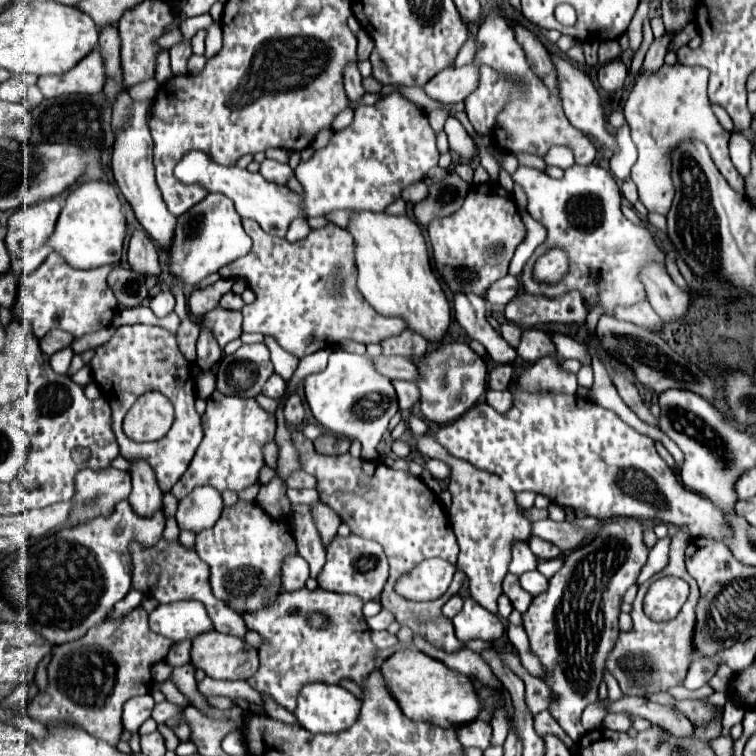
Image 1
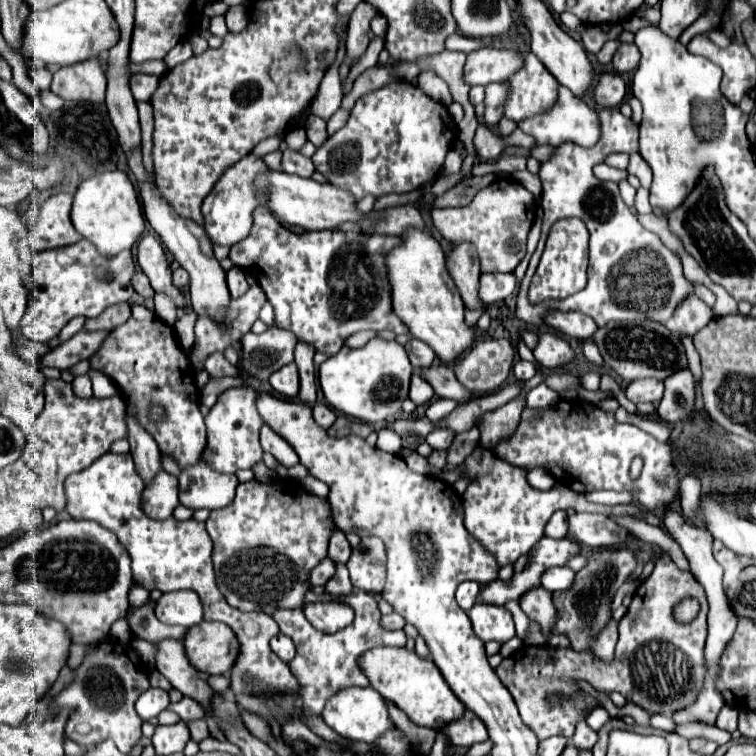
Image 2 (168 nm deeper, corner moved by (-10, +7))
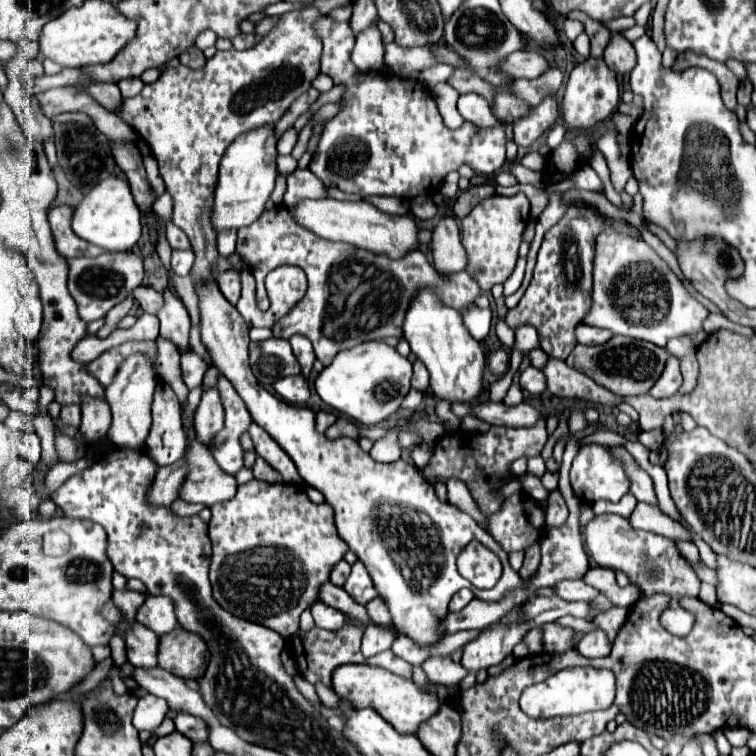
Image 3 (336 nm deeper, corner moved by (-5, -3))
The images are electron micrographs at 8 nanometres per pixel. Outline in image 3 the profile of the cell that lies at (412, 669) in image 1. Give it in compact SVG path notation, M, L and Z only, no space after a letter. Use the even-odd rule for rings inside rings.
M340 665L332 671L332 691L346 699L352 707L372 707L378 709L382 719L386 719L398 733L416 733L418 725L438 713L440 701L436 693L422 691L414 681L394 675L382 667L370 665Z

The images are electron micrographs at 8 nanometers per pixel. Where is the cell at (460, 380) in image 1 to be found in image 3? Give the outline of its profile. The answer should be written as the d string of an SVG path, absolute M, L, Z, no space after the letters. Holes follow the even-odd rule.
M496 349L488 355L488 367L494 375L504 375L508 371L508 365L510 365L510 357L508 357L508 351L506 349Z

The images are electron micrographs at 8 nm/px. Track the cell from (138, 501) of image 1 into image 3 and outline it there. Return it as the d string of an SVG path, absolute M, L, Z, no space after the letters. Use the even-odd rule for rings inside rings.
M142 353L130 355L122 361L118 375L112 379L110 387L106 387L106 401L112 409L112 425L108 431L108 439L114 445L130 447L130 449L144 445L150 425L152 425L150 407L152 407L152 395L154 395L156 385L158 385L158 377L154 373L152 361L146 355Z

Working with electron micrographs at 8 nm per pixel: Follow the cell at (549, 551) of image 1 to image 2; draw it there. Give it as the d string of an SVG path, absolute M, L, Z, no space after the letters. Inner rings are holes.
M565 511L553 513L553 517L545 525L545 537L551 537L551 539L567 537L567 513Z

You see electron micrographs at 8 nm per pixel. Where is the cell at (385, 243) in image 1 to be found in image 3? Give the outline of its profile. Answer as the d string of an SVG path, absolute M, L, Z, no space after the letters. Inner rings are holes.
M422 289L410 303L404 321L404 339L410 343L412 353L426 365L430 373L430 389L436 397L452 403L464 403L482 393L482 377L486 367L482 347L462 325L460 313L444 307L432 289Z

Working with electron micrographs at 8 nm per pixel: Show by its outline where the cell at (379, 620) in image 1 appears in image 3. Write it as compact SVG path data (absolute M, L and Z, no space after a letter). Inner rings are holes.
M370 625L370 627L364 629L362 653L364 653L366 657L372 657L372 655L376 655L376 653L380 653L380 651L390 649L392 641L394 641L394 635L390 635L388 631L382 631L382 629L374 627L374 625Z

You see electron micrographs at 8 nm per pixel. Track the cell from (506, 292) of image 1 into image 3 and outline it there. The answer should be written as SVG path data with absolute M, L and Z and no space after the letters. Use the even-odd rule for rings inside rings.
M276 205L258 221L242 227L238 231L236 251L248 259L250 271L256 277L256 303L258 309L268 309L268 295L264 289L264 277L280 265L298 265L308 277L308 291L296 307L282 317L274 327L274 337L290 339L290 335L306 335L316 351L318 361L326 367L332 359L350 347L360 343L382 339L382 337L402 337L402 319L410 299L418 287L434 287L446 307L462 309L468 303L474 303L482 293L478 283L464 271L454 275L454 279L438 279L434 267L426 261L420 251L412 251L404 259L388 259L384 255L374 255L370 251L358 249L346 243L334 243L328 239L318 239L318 235L298 227L290 209Z

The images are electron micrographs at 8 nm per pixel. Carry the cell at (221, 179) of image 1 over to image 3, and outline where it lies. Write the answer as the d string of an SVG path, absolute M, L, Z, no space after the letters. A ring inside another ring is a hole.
M304 199L296 207L292 207L294 219L314 231L318 237L328 241L344 241L358 249L366 249L370 253L380 253L392 259L406 257L410 251L418 249L418 225L410 215L388 215L376 209L368 201L338 201L338 199Z

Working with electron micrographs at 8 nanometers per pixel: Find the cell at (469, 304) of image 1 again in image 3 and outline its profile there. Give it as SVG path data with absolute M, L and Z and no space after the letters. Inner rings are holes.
M452 213L444 215L434 229L432 237L434 249L434 267L442 275L452 275L466 269L466 249L460 243L458 221Z

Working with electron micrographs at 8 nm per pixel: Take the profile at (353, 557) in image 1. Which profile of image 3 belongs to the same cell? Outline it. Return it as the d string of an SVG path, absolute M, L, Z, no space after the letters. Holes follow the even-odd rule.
M356 561L356 563L352 565L352 573L350 573L344 589L346 589L358 603L362 603L362 605L366 605L368 601L372 601L372 599L378 595L378 591L376 591L376 587L374 587L374 583L372 583L366 567L364 567L360 561Z

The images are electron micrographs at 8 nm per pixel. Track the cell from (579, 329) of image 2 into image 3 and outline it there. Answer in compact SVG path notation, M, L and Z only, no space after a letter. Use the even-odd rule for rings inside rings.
M578 325L576 331L578 331L576 337L582 345L602 345L614 337L612 331L606 331L600 327L590 327L590 325Z

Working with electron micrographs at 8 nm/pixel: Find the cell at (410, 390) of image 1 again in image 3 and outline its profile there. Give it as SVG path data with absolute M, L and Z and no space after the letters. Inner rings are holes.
M412 389L412 391L406 395L406 399L402 401L400 409L418 409L418 405L422 403L422 399L424 399L424 395L422 395L420 391Z

